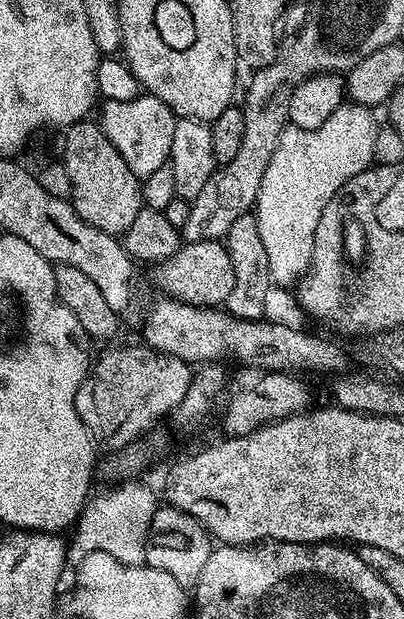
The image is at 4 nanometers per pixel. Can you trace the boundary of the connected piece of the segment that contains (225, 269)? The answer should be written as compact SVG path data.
M220 240L185 243L173 254L172 259L159 261L155 268L156 284L163 295L199 308L223 305L233 286L234 272L228 251Z

